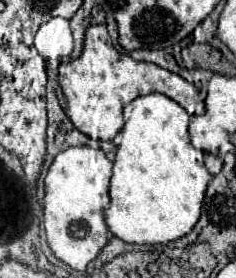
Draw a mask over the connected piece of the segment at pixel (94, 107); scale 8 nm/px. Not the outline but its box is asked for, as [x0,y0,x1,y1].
[60,24,204,140]

